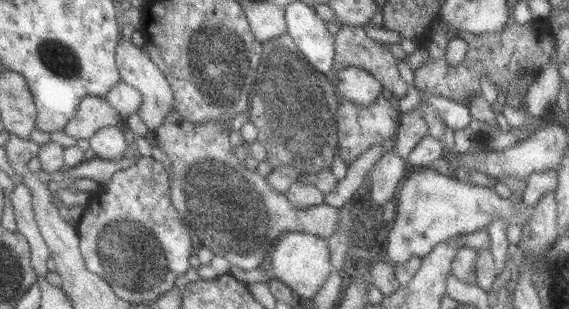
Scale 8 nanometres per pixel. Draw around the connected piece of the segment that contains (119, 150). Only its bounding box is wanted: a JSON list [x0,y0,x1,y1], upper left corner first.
[89,126,128,161]

